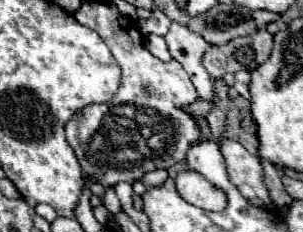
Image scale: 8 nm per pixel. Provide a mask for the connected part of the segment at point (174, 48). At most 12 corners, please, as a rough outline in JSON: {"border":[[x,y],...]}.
{"border":[[181,24],[165,34],[169,54],[183,64],[197,94],[213,98],[201,54],[209,44]]}

